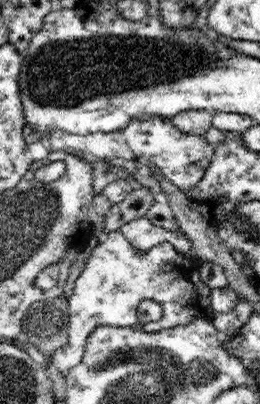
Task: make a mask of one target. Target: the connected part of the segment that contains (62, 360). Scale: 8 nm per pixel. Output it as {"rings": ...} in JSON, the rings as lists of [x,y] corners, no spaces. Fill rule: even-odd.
{"rings":[[[121,230],[110,231],[103,234],[100,244],[88,257],[88,265],[82,274],[76,279],[72,296],[69,298],[69,325],[68,342],[49,357],[49,363],[62,376],[66,376],[74,367],[82,361],[86,347],[89,345],[89,337],[94,329],[100,325],[111,325],[114,328],[140,328],[146,333],[156,333],[162,329],[176,328],[177,325],[188,325],[193,320],[202,319],[212,321],[215,315],[211,303],[212,288],[201,281],[201,268],[203,263],[190,258],[174,248],[169,242],[160,242],[148,253],[136,252],[130,242],[121,233]],[[143,300],[158,302],[164,311],[164,318],[145,324],[138,322],[137,309]]]}

